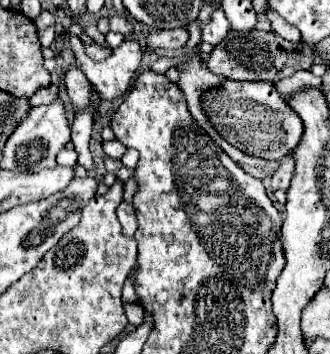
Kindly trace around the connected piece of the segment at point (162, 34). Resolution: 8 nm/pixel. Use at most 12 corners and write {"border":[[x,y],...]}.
{"border":[[152,30],[148,46],[184,50],[188,30]]}

